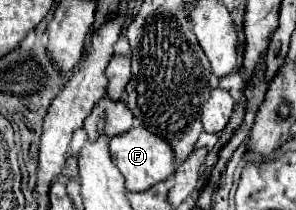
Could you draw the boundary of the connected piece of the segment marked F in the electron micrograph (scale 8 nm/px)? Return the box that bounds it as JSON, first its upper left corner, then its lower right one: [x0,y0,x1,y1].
[110,127,176,191]

